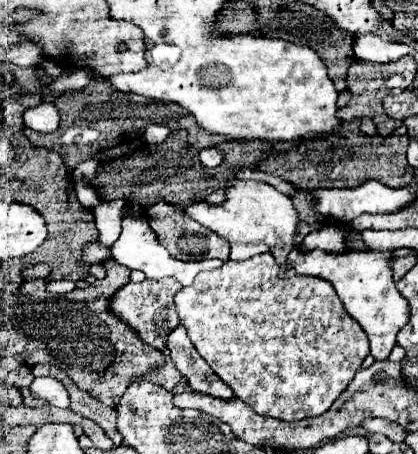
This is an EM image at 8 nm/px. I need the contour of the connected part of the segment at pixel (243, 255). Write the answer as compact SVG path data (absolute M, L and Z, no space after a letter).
M256 243L256 245L232 245L232 259L234 261L244 261L244 259L250 259L258 253L264 253L266 247L262 243Z

